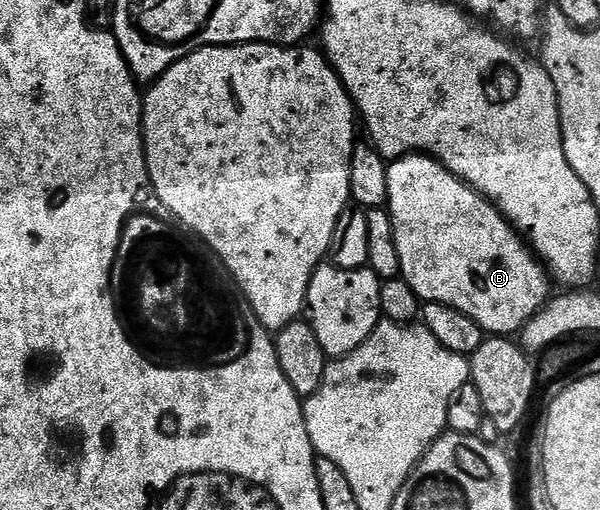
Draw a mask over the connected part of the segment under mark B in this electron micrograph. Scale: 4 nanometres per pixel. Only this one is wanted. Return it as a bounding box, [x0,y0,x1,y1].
[387,154,551,338]

